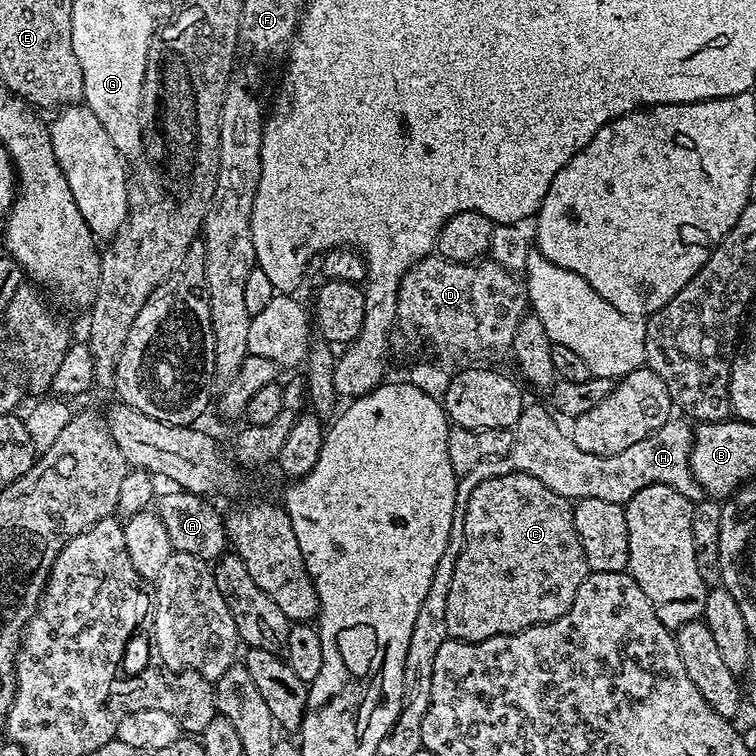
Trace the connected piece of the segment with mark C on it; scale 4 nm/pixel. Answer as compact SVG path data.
M507 472L501 476L490 478L478 486L474 486L474 490L466 502L464 542L460 546L460 553L450 578L450 590L446 598L446 630L451 639L465 640L466 642L482 642L486 638L505 636L511 632L521 632L535 624L545 624L551 620L557 620L562 618L562 614L566 614L566 610L570 610L570 606L574 602L574 594L578 594L578 586L582 586L584 577L590 571L584 557L584 551L580 545L580 539L574 530L573 507L573 501L568 500L564 496L554 494L554 490L550 490L542 482L538 482L538 478L534 478L525 472Z

